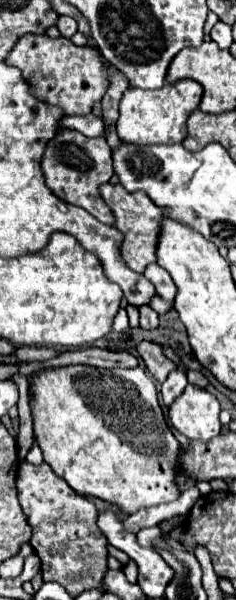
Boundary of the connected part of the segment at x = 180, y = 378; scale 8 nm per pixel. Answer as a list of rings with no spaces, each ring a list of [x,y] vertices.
[[[178,368],[178,370],[170,372],[170,376],[168,376],[168,378],[162,382],[162,386],[160,386],[160,394],[162,394],[164,404],[170,406],[170,404],[184,392],[186,384],[188,384],[188,380],[186,380],[186,372],[184,372],[184,370]]]

